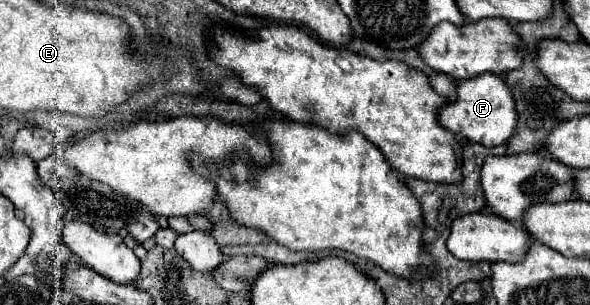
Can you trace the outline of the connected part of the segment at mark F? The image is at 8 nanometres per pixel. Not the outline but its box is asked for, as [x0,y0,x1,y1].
[439,75,517,147]

